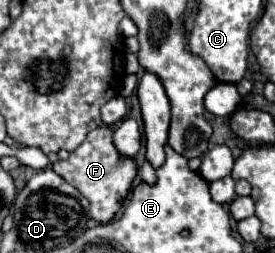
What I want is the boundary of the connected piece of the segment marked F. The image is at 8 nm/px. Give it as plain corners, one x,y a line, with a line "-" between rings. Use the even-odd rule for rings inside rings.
103,124
103,126
95,128
93,132
89,132
85,142
79,148
75,148
67,160
57,160
53,164
53,170
59,176
65,176
65,180
69,180
69,184
73,184
91,202
89,214
97,222
109,222
121,210
123,200
127,198
133,178
135,178
135,172
137,172
137,166
131,160
131,176
121,176
123,158
113,148
111,136
113,136
113,130

